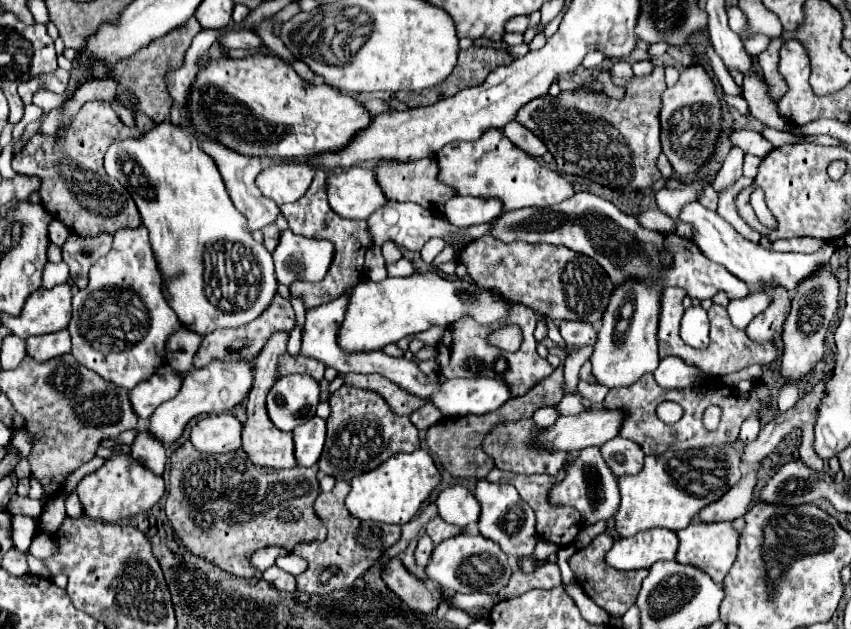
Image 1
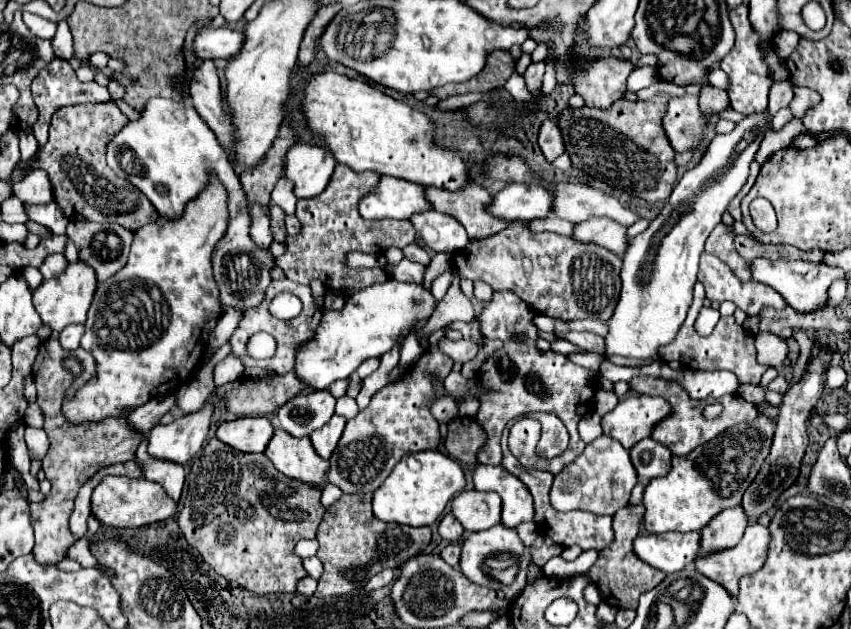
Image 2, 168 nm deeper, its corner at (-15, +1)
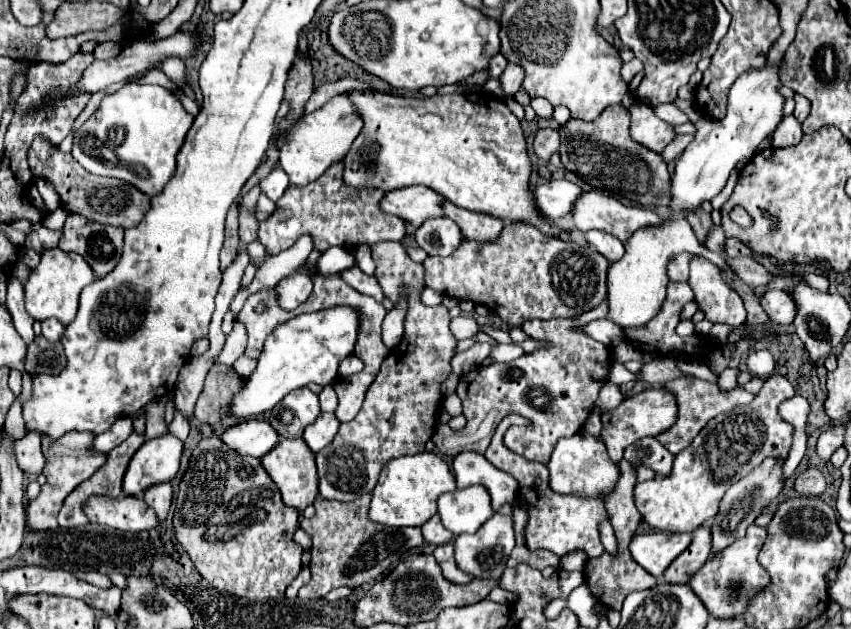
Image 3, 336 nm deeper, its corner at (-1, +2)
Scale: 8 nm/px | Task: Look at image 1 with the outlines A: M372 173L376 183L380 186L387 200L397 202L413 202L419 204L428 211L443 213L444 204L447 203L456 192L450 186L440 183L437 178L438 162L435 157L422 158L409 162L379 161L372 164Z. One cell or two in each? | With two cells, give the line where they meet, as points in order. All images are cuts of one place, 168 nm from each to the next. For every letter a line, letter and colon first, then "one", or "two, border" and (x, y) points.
A: one

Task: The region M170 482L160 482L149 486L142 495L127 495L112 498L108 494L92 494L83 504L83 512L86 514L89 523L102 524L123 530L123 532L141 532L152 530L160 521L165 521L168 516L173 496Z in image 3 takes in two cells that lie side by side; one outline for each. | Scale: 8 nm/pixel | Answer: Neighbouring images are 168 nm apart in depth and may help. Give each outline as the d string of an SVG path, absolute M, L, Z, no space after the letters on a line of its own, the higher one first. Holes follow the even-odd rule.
M160 482L149 486L147 490L142 493L143 500L146 504L155 510L160 521L165 521L168 516L169 508L171 507L171 500L173 496L172 485L170 482Z
M122 493L112 498L108 494L92 494L82 509L89 523L102 524L123 532L152 530L160 524L155 510L146 504L142 495Z

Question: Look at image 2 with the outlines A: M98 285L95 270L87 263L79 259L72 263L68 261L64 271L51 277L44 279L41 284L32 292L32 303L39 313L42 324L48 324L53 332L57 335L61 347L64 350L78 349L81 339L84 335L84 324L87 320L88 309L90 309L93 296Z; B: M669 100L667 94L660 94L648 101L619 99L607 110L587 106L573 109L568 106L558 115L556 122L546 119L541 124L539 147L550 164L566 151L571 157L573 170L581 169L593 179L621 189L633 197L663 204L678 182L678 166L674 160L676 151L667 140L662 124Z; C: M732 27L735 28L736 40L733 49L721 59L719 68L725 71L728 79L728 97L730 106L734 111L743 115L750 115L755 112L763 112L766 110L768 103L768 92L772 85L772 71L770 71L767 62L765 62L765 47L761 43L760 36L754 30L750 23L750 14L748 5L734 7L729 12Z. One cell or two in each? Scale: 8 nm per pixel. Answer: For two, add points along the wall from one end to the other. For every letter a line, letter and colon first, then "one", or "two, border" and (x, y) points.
A: two, border (83, 324), (71, 323), (56, 334)
B: two, border (556, 121), (562, 136), (566, 150)
C: one

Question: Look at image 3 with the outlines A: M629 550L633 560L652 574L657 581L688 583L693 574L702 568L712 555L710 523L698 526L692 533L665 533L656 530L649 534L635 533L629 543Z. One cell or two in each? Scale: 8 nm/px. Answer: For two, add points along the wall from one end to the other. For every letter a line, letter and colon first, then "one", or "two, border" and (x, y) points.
A: two, border (691, 533), (690, 544), (664, 570), (662, 573), (663, 579)

